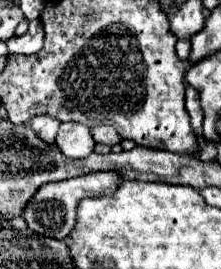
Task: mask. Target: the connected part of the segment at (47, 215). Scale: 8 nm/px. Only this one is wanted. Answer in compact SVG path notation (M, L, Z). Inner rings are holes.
M101 171L101 173L87 173L81 177L57 181L57 183L47 183L37 191L37 195L31 197L31 201L27 203L27 207L23 211L23 219L27 221L27 227L31 231L35 231L37 235L45 235L45 237L53 237L53 239L65 239L73 231L73 225L77 221L75 219L77 217L77 203L83 197L113 195L123 181L125 181L125 177L121 177L121 173Z

